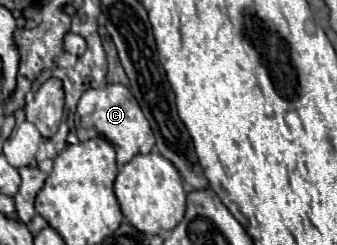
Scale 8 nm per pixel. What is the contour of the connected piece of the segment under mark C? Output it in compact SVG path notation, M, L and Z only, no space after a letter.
M107 83L101 89L89 89L77 103L75 129L79 141L93 137L105 137L117 151L117 163L123 165L137 154L147 154L155 146L155 137L149 121L137 105L137 99L121 83Z

